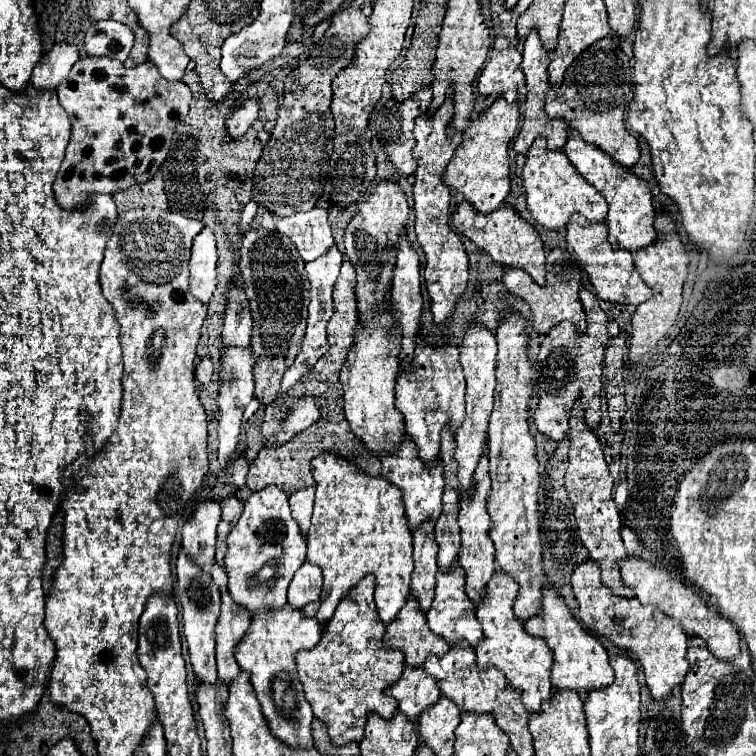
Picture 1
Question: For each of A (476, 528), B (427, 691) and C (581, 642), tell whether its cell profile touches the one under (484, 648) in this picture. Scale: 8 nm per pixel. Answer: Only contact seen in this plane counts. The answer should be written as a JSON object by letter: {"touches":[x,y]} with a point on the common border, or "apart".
{"A":{"touches":[485,588]},"B":"apart","C":{"touches":[549,648]}}

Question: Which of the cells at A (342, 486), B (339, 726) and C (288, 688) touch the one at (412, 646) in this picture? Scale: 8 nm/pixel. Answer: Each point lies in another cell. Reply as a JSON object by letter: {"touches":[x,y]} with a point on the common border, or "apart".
{"A":{"touches":[398,613]},"B":{"touches":[392,648]},"C":"apart"}

